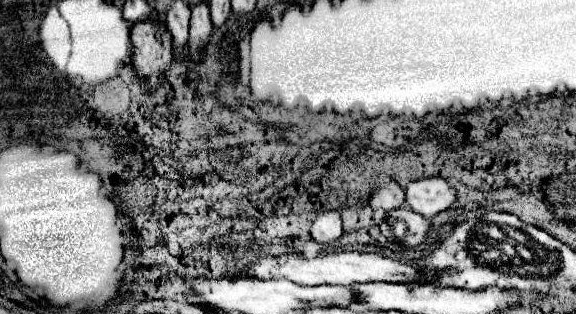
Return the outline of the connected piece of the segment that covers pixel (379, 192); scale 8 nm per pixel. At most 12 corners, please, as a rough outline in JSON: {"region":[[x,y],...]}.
{"region":[[395,181],[371,189],[373,209],[403,207],[405,193]]}

